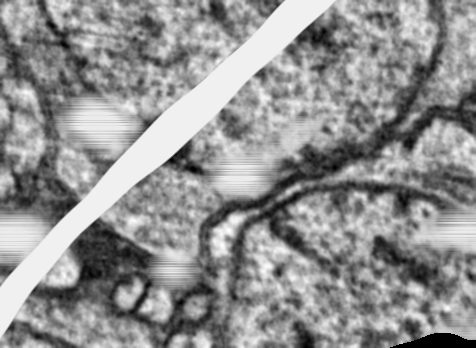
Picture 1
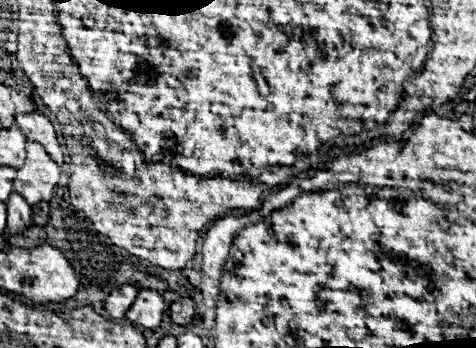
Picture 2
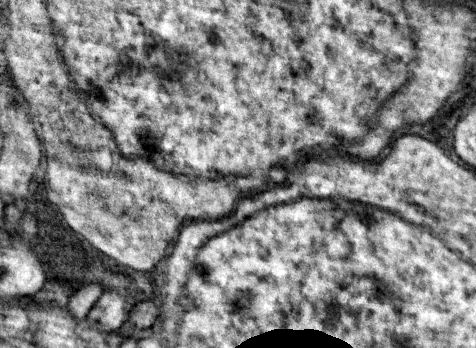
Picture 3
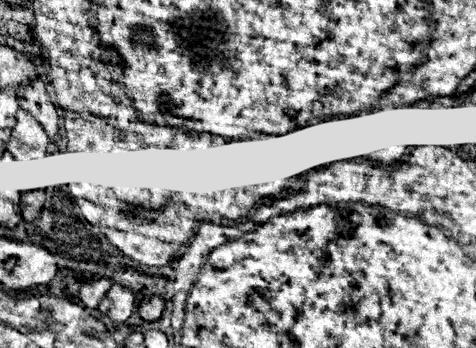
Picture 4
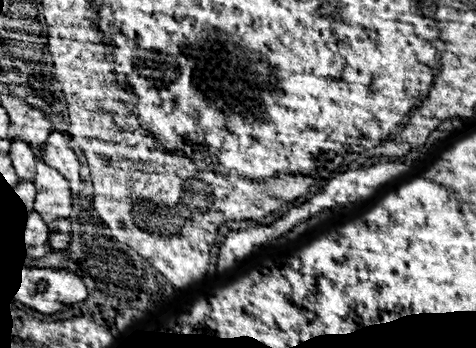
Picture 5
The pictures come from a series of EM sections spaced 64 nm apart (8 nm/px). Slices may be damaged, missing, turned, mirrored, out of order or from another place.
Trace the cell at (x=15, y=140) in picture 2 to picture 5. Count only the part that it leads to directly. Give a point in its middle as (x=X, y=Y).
(x=23, y=157)

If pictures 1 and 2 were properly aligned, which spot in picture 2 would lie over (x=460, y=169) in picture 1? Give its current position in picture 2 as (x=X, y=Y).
(x=455, y=169)

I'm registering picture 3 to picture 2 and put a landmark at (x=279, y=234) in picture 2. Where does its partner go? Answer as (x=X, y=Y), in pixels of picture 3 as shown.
(x=250, y=243)

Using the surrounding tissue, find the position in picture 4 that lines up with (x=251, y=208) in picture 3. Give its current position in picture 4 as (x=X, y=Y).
(x=269, y=215)

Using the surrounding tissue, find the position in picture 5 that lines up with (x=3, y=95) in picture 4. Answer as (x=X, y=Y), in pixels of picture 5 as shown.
(x=20, y=138)

